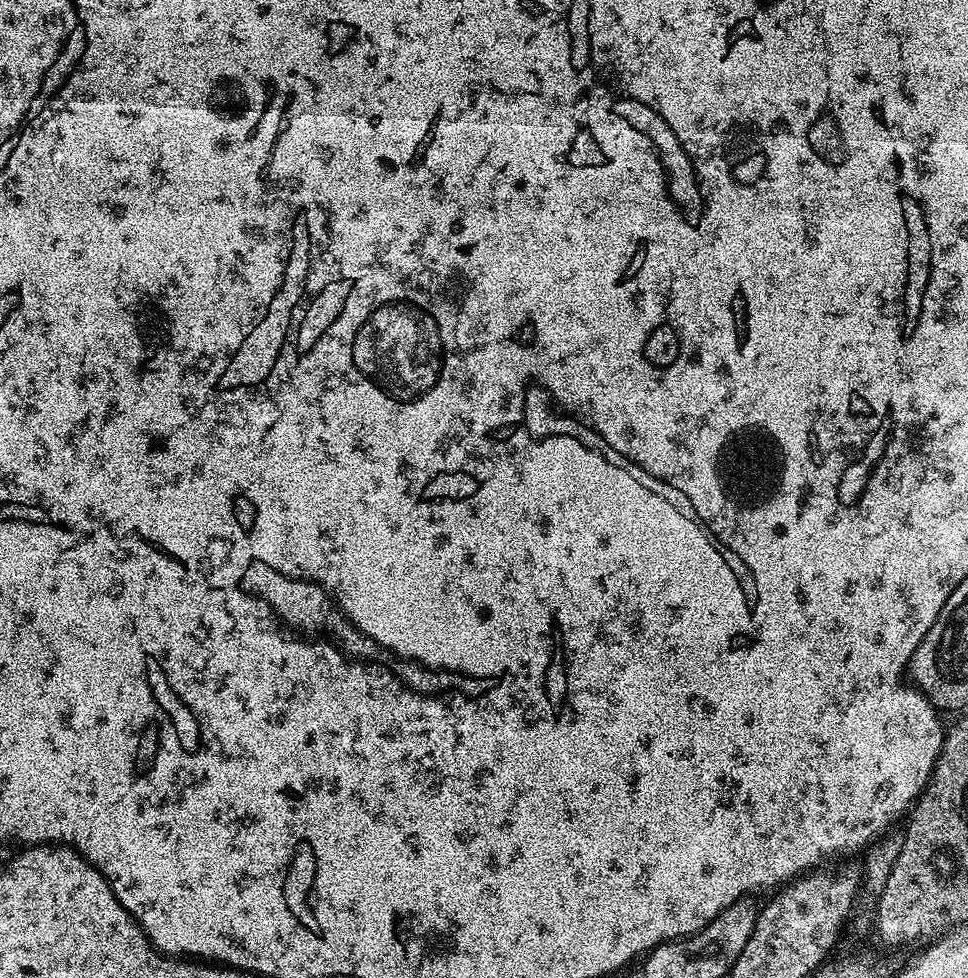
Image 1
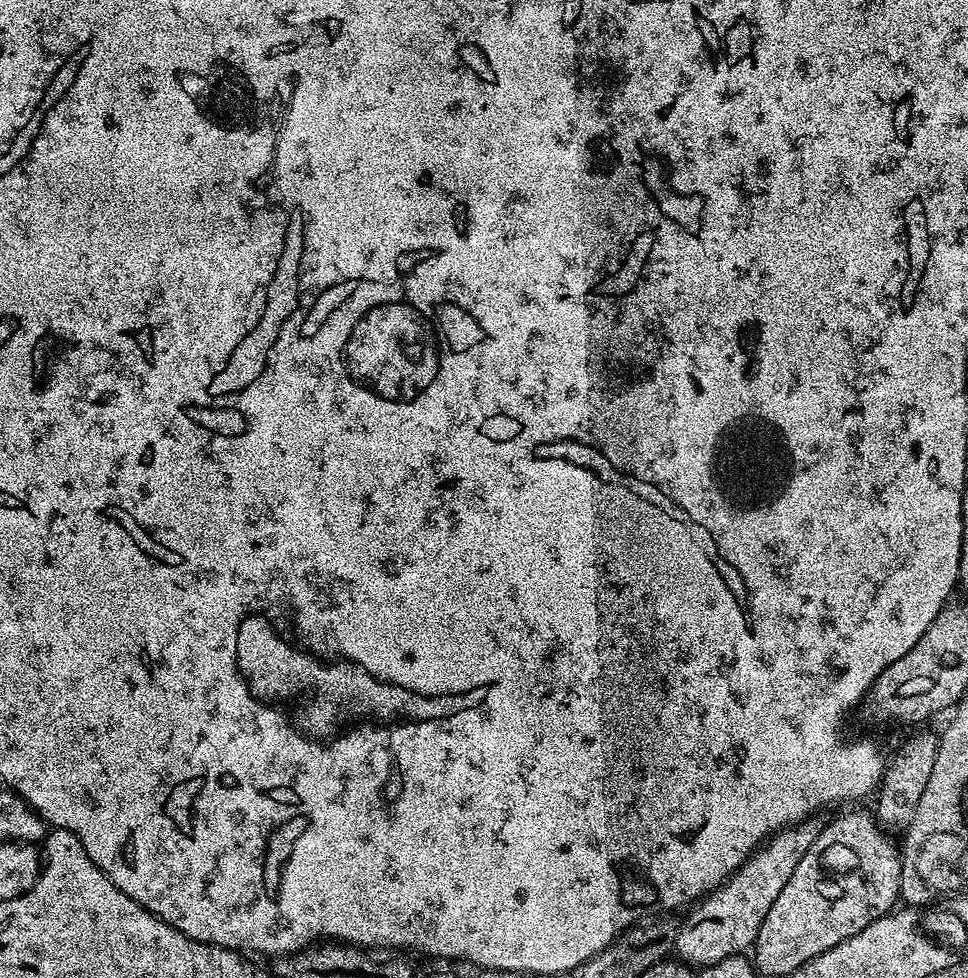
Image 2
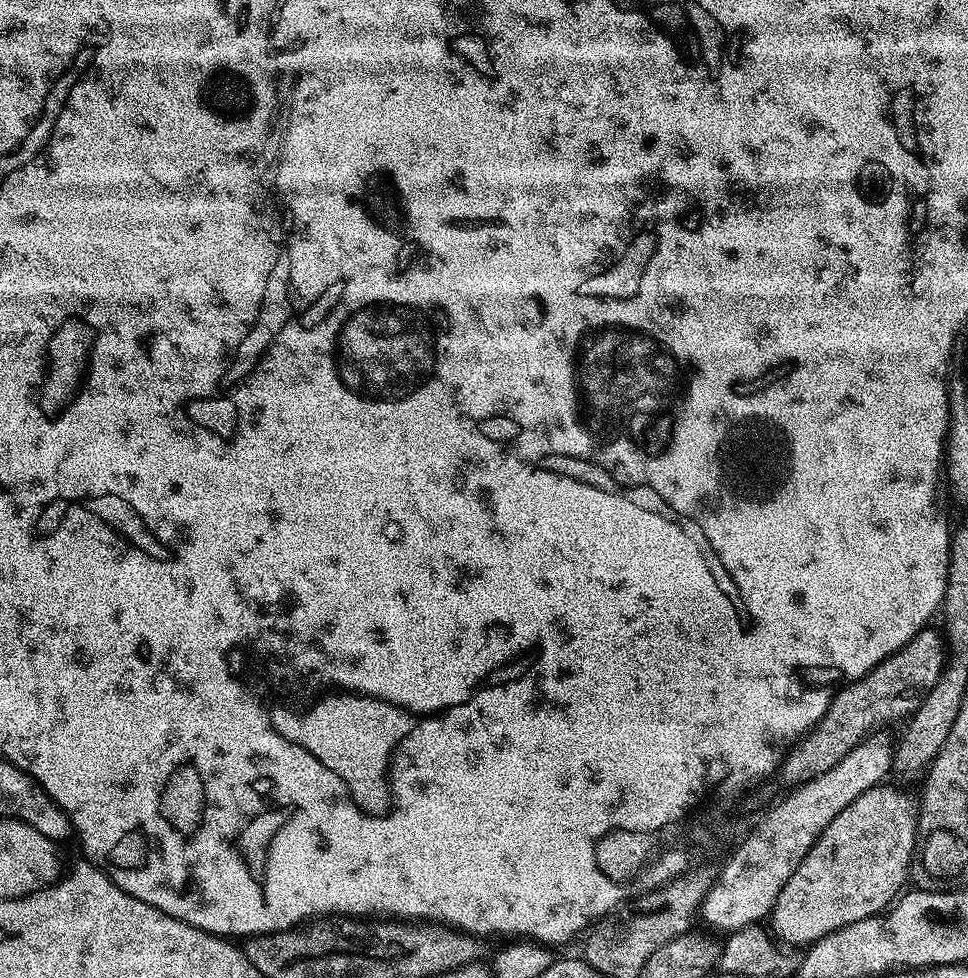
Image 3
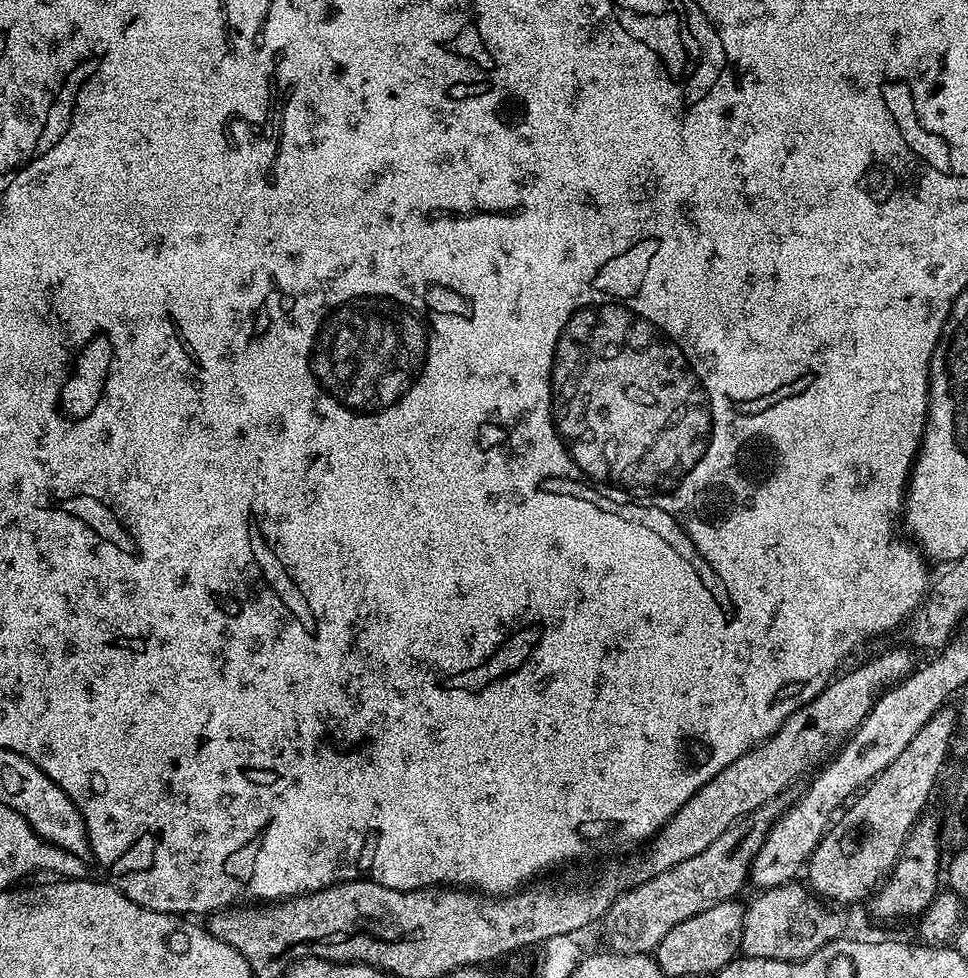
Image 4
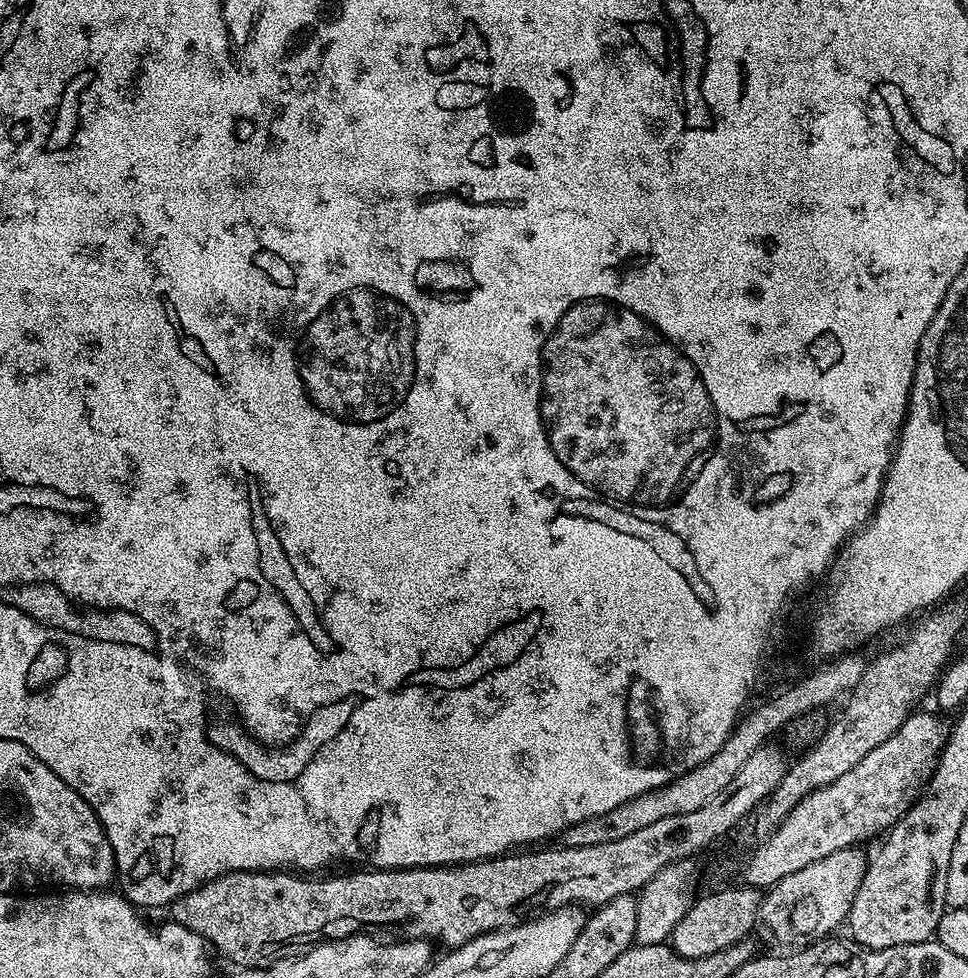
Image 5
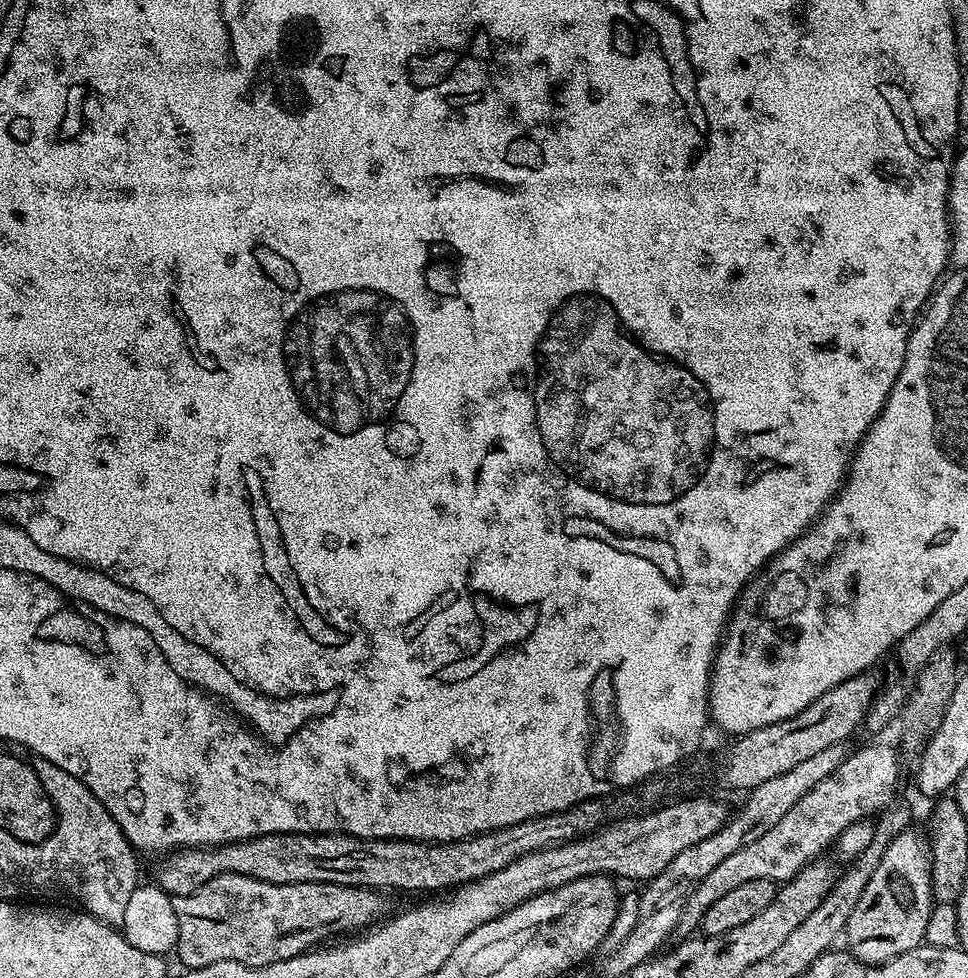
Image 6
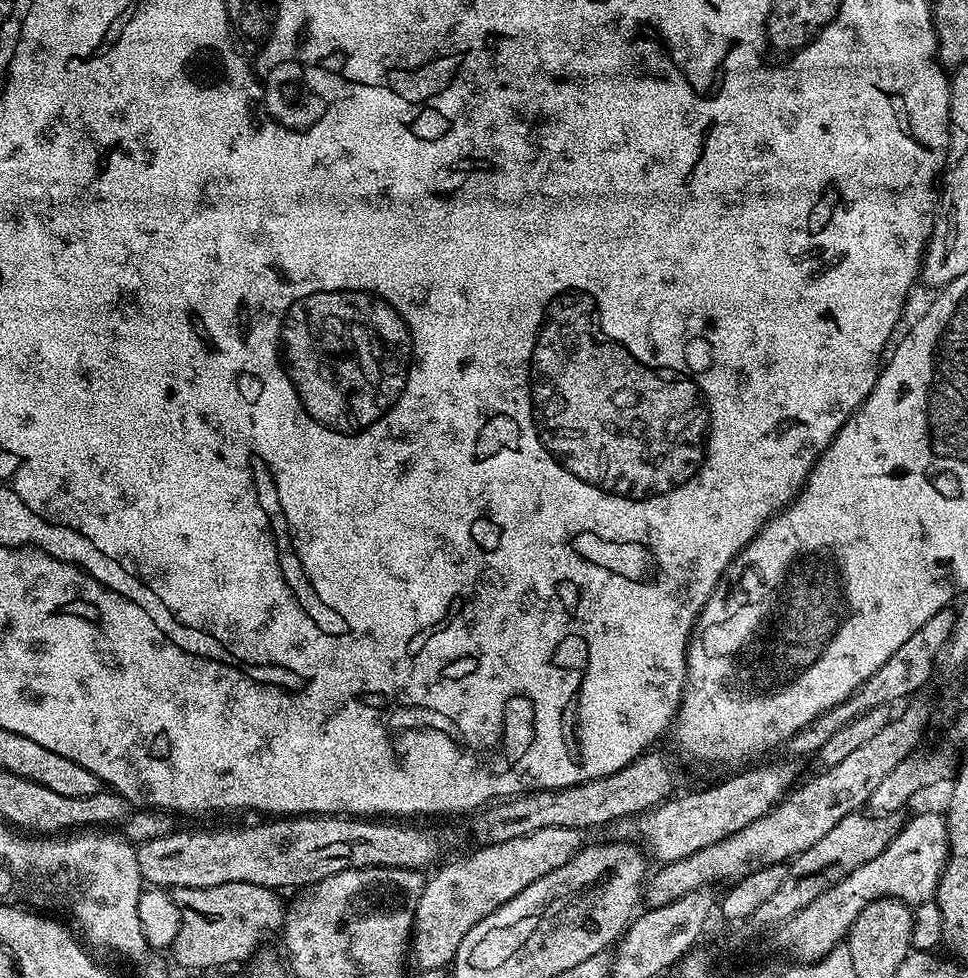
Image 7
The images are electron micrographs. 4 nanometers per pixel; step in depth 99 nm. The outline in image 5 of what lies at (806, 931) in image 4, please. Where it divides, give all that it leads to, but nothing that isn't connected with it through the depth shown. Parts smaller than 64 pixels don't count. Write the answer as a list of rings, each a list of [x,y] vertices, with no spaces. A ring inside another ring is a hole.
[[[853,846],[834,850],[834,854],[818,858],[818,862],[810,862],[810,866],[786,874],[786,878],[763,893],[759,927],[764,927],[778,943],[792,944],[788,946],[807,946],[831,937],[835,933],[832,931],[847,921],[854,894],[858,894],[858,886],[862,886],[862,878],[868,869],[869,857],[866,852],[864,856],[862,849]]]

